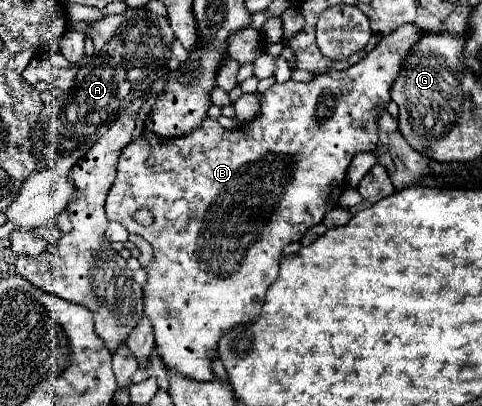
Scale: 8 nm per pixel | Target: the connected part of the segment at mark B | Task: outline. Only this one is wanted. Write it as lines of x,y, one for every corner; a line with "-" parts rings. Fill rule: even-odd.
404,24
400,28
396,28
392,34
388,34
384,40
380,40
380,44
360,62
356,62
352,68
348,68
346,72
328,72
328,74
318,74
314,76
310,82
282,82
282,84
274,84
272,88
268,88
264,92
262,98
262,112
258,118
254,118
252,122
244,124
244,128
238,130
226,130
226,140
224,140
224,128
218,124
218,120
214,118
204,118
204,122
200,124
200,128
196,128
190,134
184,136
176,136
176,138
160,138
158,134
142,128
142,132
122,150
122,156
118,160
118,174
116,180
108,192
106,198
106,216
108,220
120,222
130,234
140,234
144,240
148,240
154,248
154,262
146,268
148,272
148,284
144,286
144,312
148,316
152,316
152,324
154,324
154,340
158,344
158,352
162,356
162,362
168,368
176,368
178,372
182,372
184,376
192,376
196,380
210,380
212,378
212,366
210,366
210,358
216,356
216,344
220,340
220,336
228,330
234,328
236,324
242,322
250,322
256,316
260,316
262,304
264,304
264,294
268,290
268,286
278,278
278,264
282,258
282,250
284,246
288,246
290,242
296,242
304,236
304,232
308,228
312,228
314,224
320,224
324,214
332,208
336,208
338,198
346,186
346,170
352,162
352,156
360,150
374,150
378,144
378,116
386,110
386,104
392,100
390,98
390,88
394,84
394,80
400,76
400,68
402,68
402,58
408,56
412,52
412,46
418,44
422,28
418,24
-
246,194
252,196
252,206
248,208
246,202
238,202
240,198
246,198
-
138,210
150,210
154,216
154,222
150,226
140,226
134,220
134,214

